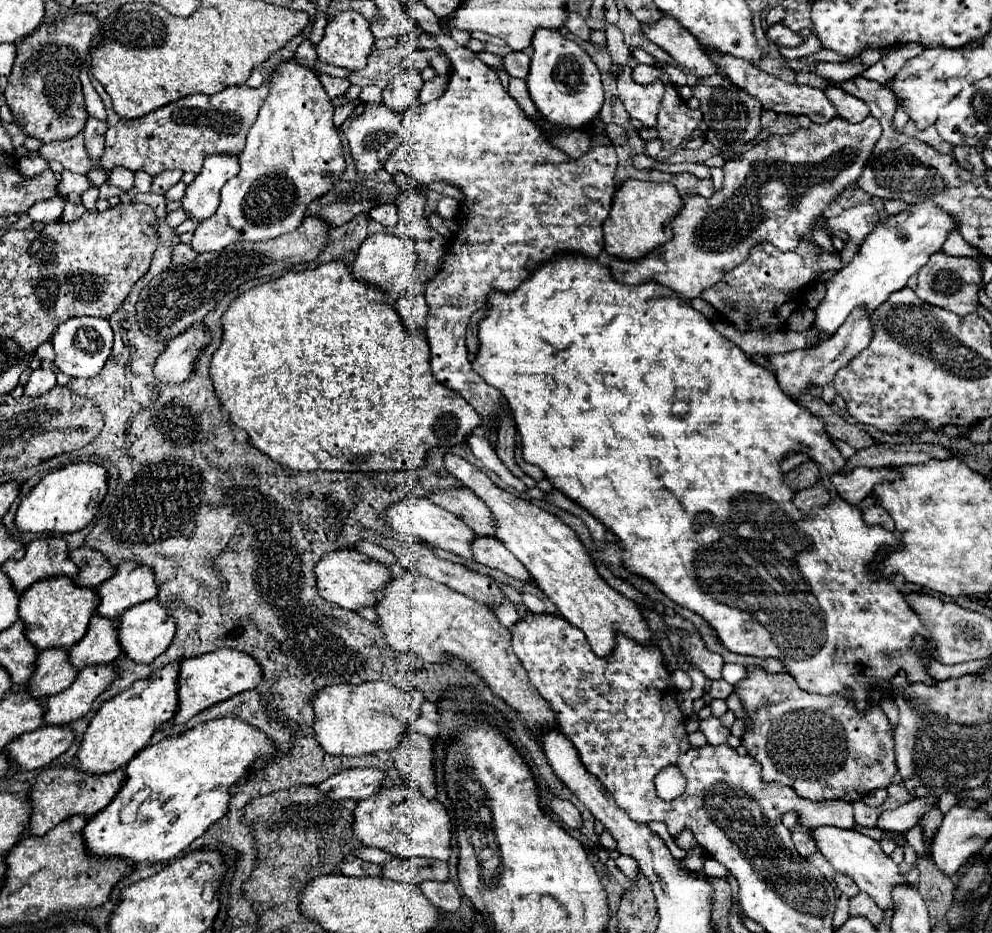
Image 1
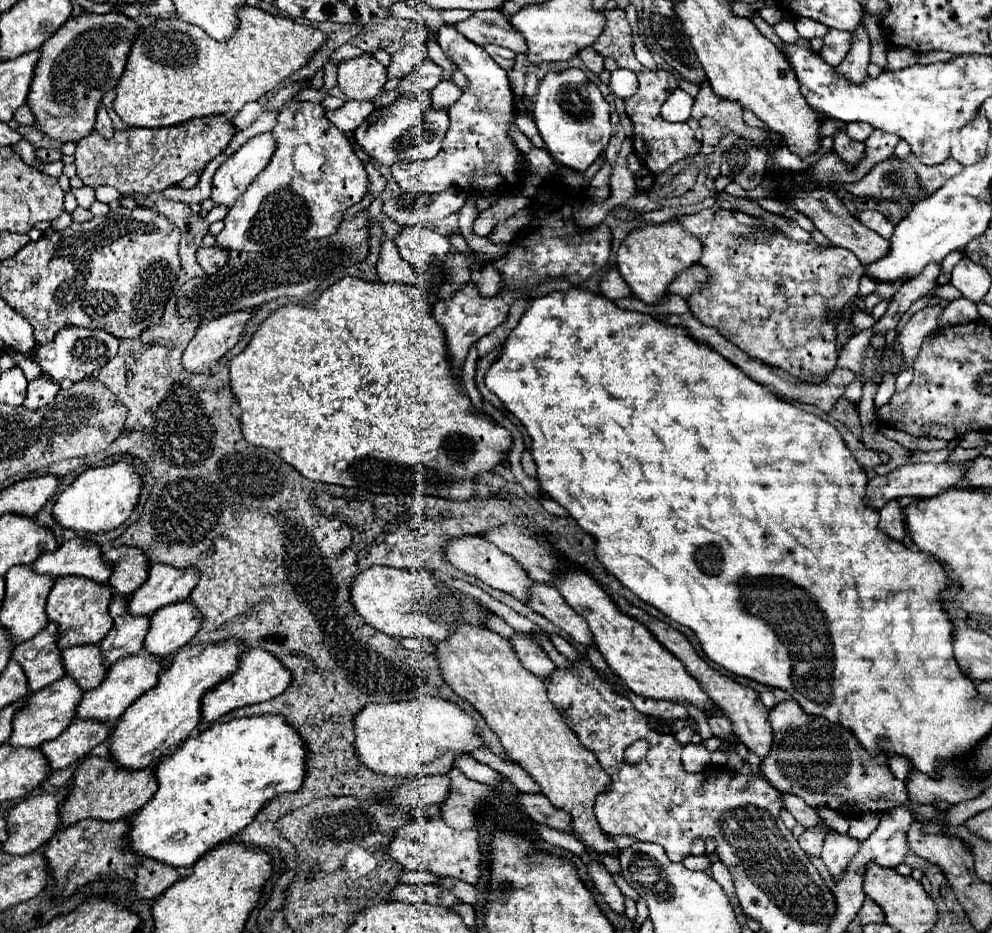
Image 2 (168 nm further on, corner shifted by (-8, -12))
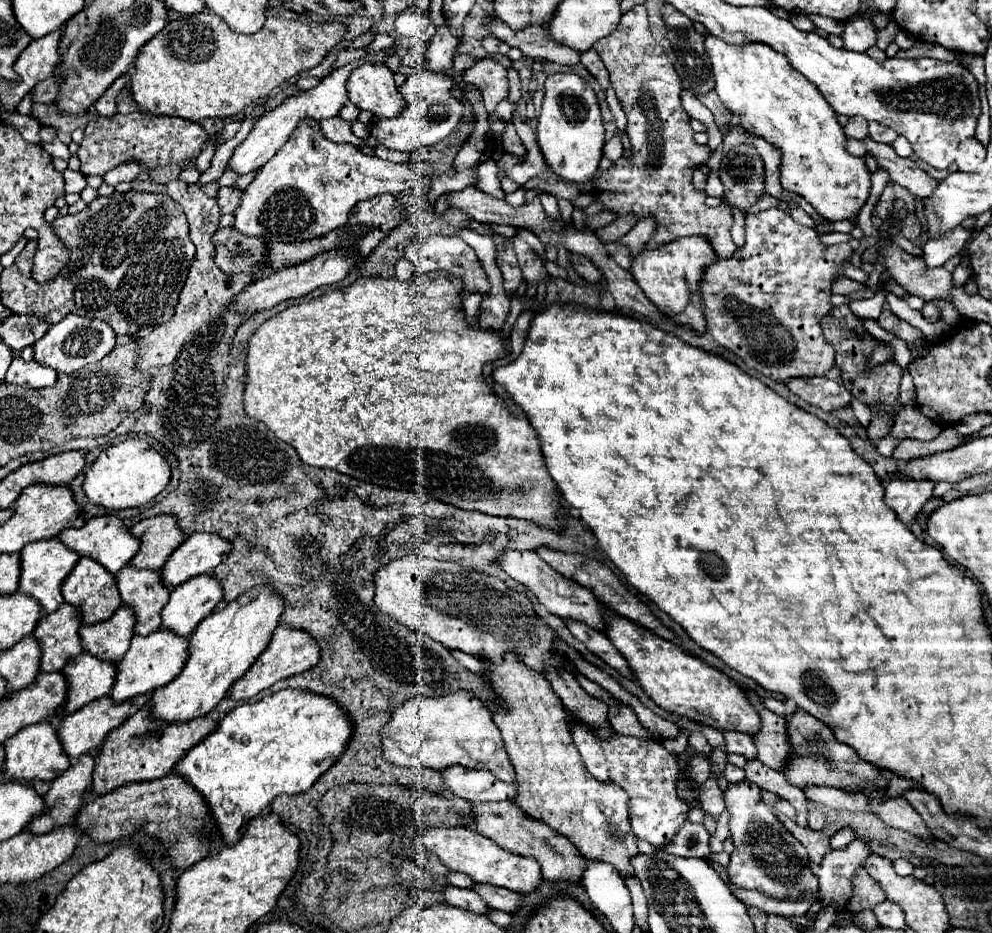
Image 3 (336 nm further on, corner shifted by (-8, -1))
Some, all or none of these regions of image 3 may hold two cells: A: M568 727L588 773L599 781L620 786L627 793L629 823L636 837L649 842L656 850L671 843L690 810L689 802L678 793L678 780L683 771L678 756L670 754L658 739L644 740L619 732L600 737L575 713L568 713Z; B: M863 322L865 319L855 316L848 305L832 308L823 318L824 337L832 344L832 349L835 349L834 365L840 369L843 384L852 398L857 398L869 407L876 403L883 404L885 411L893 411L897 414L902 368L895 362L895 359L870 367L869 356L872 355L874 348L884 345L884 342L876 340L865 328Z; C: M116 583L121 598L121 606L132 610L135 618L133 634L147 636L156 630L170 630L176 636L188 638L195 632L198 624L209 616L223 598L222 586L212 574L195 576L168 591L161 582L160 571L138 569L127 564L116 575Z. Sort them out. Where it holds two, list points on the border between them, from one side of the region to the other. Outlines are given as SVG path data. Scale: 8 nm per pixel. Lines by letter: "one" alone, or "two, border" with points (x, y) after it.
A: one
B: one
C: two, border (170, 591), (167, 600), (159, 612), (161, 628)

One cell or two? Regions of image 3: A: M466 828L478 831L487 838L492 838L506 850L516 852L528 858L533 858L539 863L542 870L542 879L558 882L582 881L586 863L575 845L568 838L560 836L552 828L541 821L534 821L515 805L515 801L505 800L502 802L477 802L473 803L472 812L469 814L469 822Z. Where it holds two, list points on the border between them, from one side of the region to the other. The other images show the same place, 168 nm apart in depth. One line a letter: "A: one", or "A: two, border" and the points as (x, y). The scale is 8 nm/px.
A: one

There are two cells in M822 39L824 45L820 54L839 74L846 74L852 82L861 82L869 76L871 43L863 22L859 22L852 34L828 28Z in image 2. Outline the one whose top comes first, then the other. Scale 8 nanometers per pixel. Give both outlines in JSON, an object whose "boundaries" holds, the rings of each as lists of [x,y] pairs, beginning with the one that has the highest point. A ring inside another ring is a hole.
{"boundaries":[[[[859,22],[857,29],[852,33],[852,44],[844,61],[838,67],[839,74],[846,74],[852,82],[861,82],[869,76],[869,56],[871,55],[871,43],[869,33],[863,22]]],[[[828,28],[827,35],[822,37],[824,45],[820,50],[823,59],[827,63],[838,67],[840,62],[844,61],[849,54],[852,44],[852,34],[849,32],[839,31],[837,29]]]]}

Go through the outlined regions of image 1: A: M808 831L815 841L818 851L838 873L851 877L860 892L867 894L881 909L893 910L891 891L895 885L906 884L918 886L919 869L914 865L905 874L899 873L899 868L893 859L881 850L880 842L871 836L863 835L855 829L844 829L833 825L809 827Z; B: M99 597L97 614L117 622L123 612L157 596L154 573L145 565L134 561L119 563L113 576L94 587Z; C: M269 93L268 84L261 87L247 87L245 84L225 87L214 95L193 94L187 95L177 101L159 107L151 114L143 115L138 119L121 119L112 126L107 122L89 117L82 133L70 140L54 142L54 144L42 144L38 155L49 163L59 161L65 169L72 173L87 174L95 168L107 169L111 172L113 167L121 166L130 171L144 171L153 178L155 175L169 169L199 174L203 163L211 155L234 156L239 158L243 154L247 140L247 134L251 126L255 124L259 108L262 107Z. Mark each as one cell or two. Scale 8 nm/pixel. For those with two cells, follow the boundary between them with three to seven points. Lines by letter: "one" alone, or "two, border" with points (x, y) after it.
A: one
B: one
C: two, border (108, 126), (104, 135), (102, 155), (97, 160), (90, 159), (84, 151), (82, 133)

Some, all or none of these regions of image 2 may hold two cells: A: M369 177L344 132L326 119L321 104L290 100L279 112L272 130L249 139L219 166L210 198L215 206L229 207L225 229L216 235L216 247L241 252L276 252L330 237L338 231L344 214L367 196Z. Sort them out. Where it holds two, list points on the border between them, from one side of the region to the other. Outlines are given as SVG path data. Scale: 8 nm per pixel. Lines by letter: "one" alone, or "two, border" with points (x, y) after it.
A: two, border (272, 130), (275, 147), (268, 163), (230, 208)

